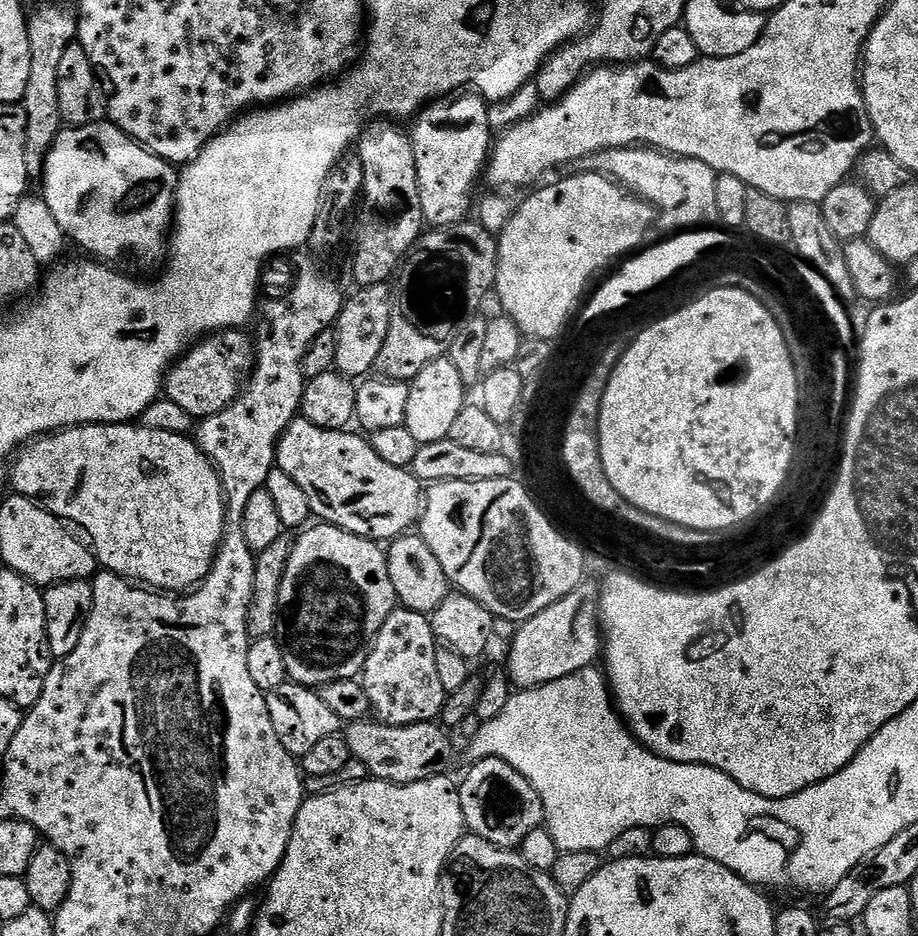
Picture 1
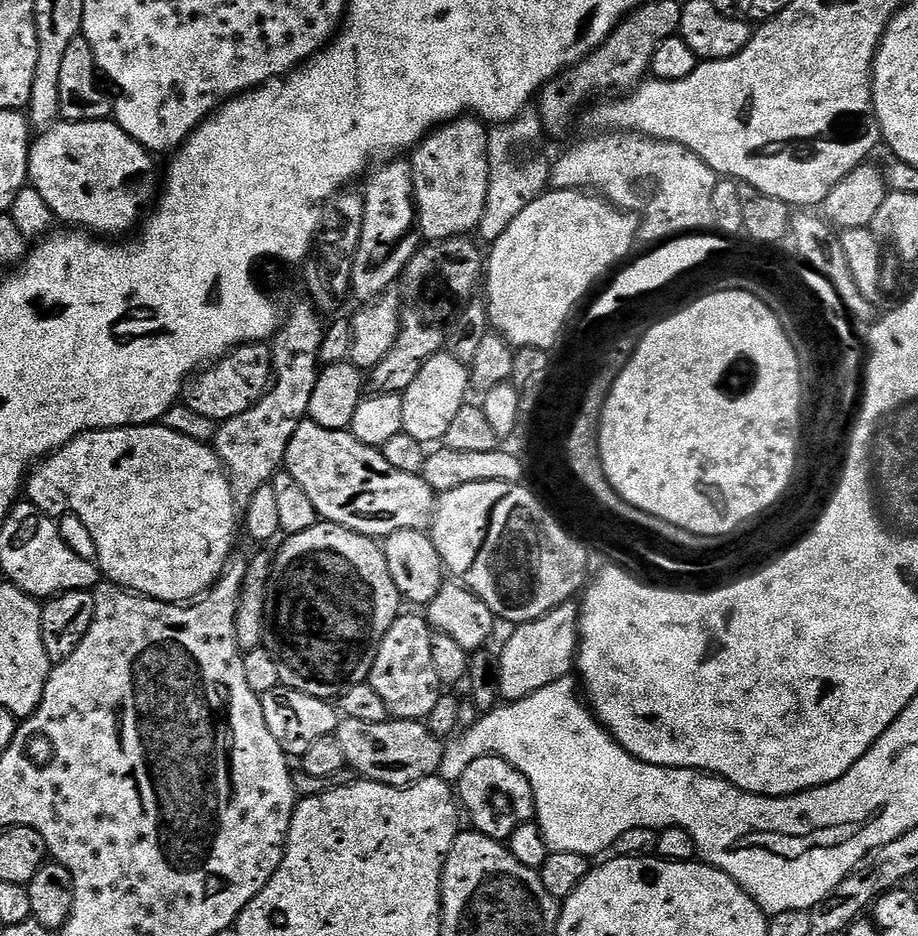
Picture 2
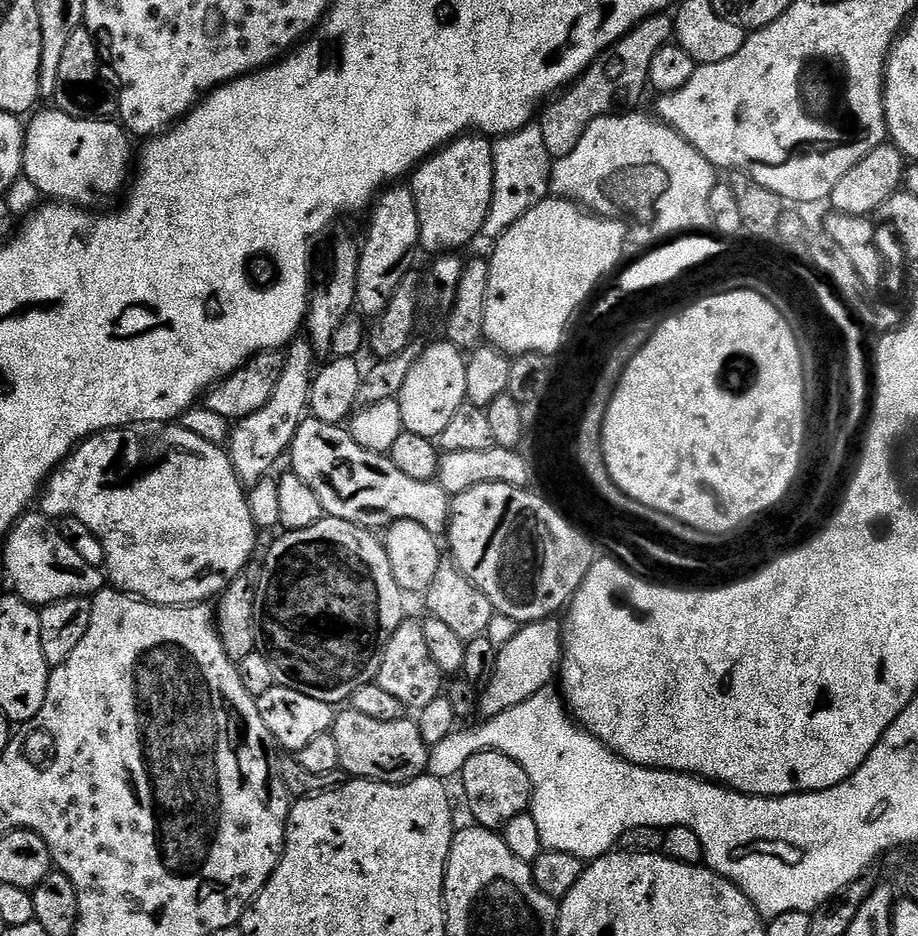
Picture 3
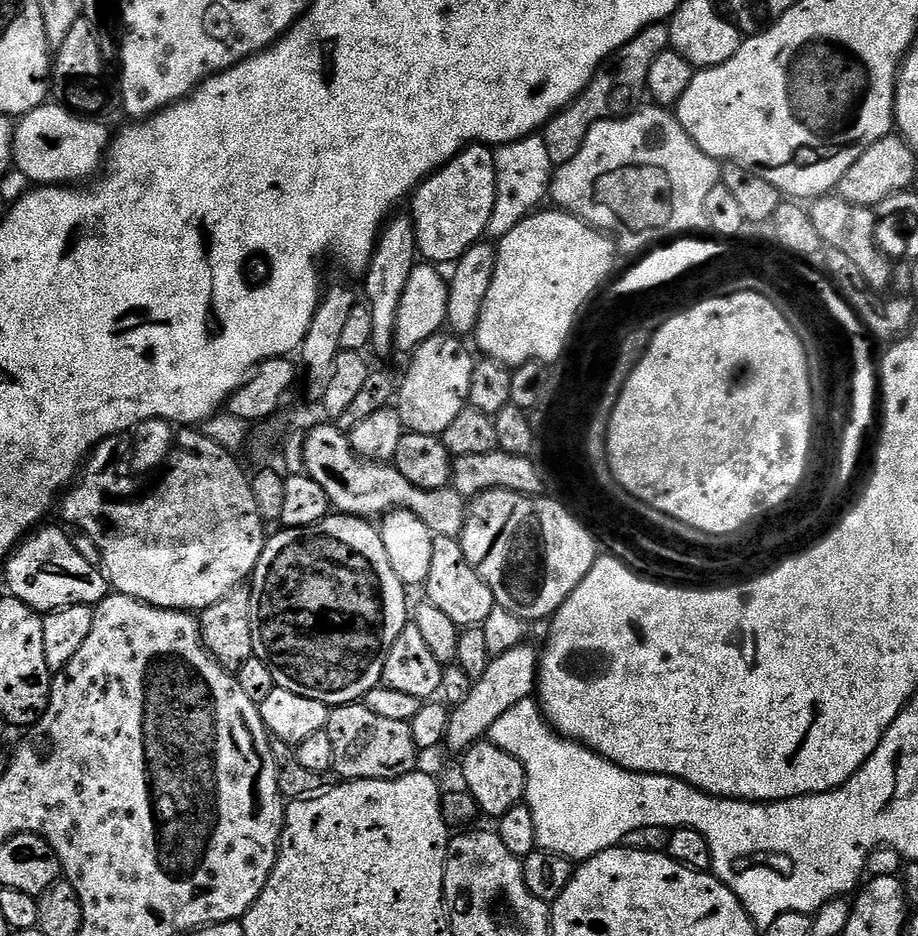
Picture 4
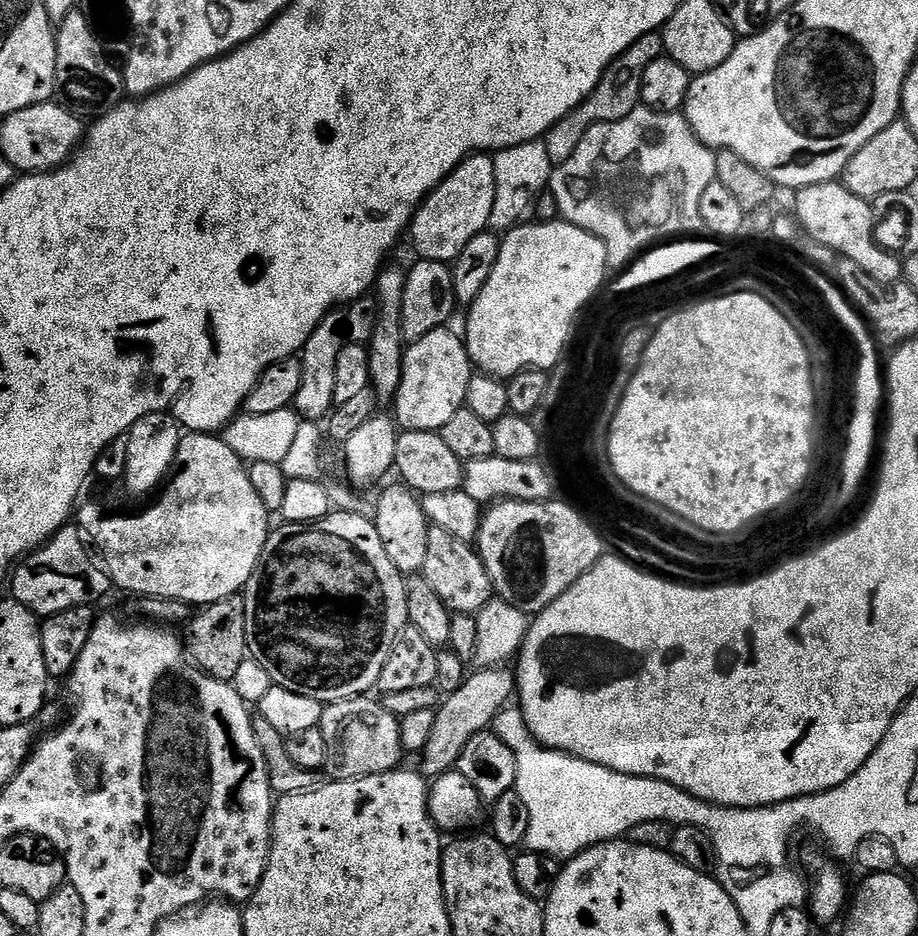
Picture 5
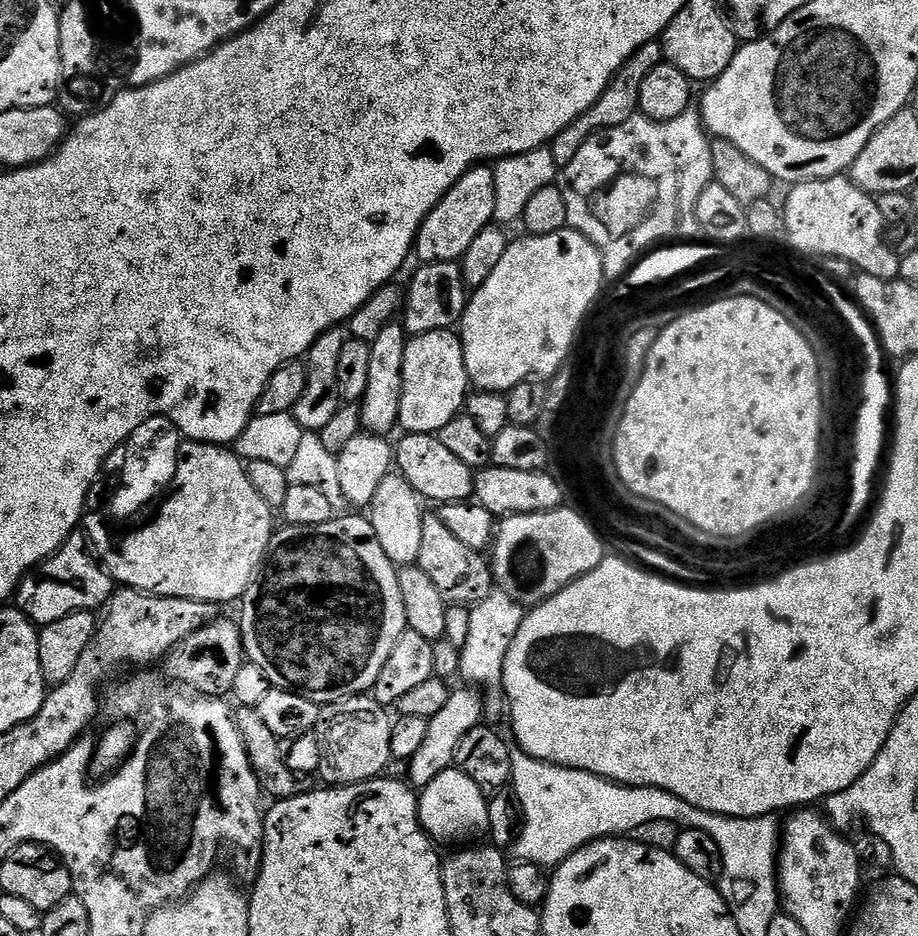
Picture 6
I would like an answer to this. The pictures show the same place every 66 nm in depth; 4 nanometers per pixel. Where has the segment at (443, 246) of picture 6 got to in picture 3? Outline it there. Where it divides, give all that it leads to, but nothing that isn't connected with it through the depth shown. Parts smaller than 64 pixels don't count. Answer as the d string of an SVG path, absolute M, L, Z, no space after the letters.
M463 134L449 140L411 173L421 249L431 254L450 254L483 233L494 190L492 146L493 141L483 134Z

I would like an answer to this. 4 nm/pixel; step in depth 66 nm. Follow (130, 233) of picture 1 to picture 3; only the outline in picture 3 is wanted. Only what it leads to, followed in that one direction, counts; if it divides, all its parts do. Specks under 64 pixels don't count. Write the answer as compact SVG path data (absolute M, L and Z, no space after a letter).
M59 110L38 112L24 130L22 176L38 186L41 197L73 206L96 206L99 200L125 187L130 176L130 136L119 123L71 116Z

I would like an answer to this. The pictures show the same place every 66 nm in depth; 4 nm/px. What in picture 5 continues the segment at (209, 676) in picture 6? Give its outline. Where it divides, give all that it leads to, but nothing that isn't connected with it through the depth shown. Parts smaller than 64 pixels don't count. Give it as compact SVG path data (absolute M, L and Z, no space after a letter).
M234 595L228 600L219 600L217 604L201 607L197 612L200 613L197 616L195 613L186 624L188 659L208 675L230 682L234 674L238 674L238 666L242 666L242 662L249 659L244 601L239 595Z

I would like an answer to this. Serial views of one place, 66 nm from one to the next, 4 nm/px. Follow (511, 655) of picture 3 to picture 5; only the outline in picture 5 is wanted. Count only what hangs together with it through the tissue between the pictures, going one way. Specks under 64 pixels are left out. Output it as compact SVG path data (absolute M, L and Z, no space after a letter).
M481 667L476 670L472 676L469 675L465 679L464 684L454 693L450 693L443 697L442 703L436 708L436 721L434 722L434 731L430 734L430 742L426 742L422 759L424 759L424 768L422 772L425 777L437 778L445 772L451 772L456 767L458 758L462 754L462 750L466 746L466 742L470 742L470 738L474 738L474 734L485 731L496 719L497 714L504 708L509 707L511 698L513 699L516 692L516 678L511 671L502 672L495 667Z

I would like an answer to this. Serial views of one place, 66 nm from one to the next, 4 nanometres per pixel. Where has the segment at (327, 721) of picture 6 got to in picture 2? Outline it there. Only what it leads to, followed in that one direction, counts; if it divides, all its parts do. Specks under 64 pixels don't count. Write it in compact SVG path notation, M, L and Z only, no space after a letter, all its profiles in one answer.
M344 718L334 734L346 754L347 767L365 780L407 788L427 776L437 775L442 766L445 741L434 735L427 723L419 720L390 718L386 722L358 722L358 718Z

